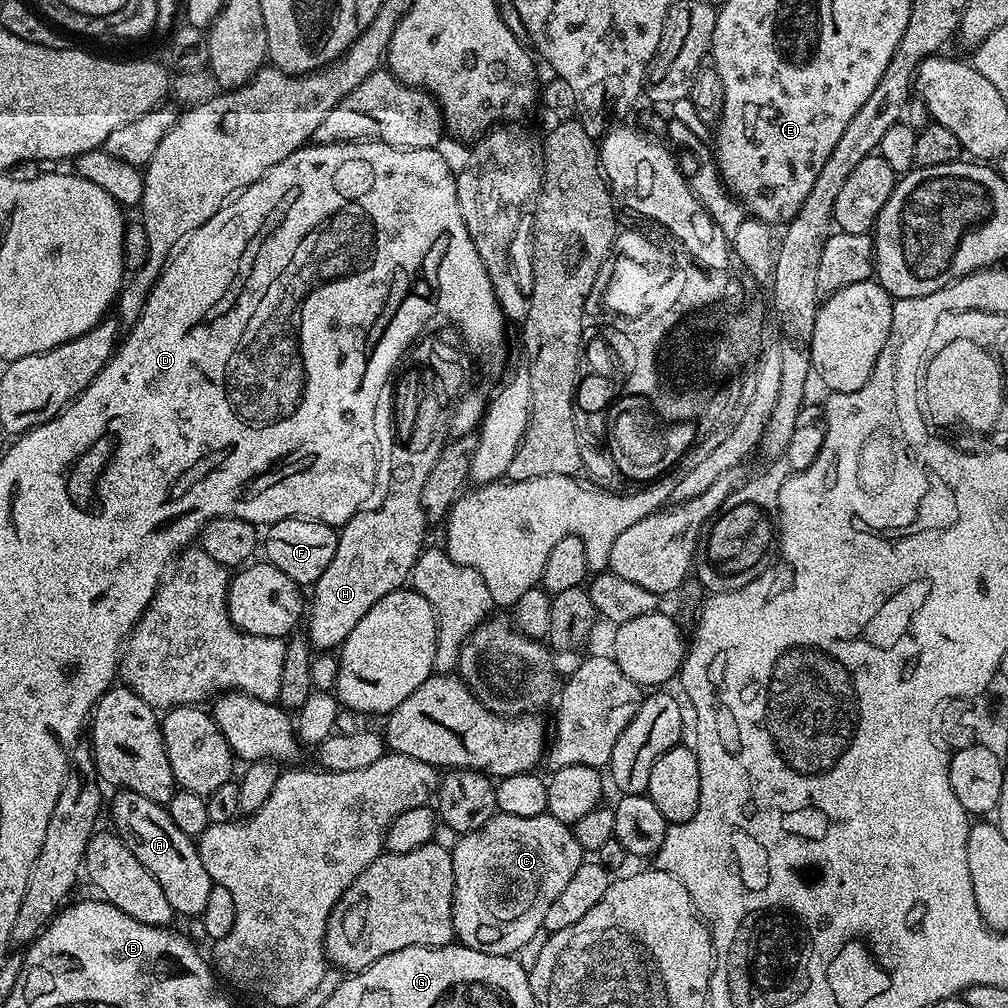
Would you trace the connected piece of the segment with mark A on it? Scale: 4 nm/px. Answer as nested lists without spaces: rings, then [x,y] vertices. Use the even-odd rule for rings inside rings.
[[[127,790],[117,791],[115,795],[111,825],[115,834],[161,884],[174,912],[180,916],[199,918],[202,910],[206,910],[206,898],[210,898],[213,883],[202,866],[197,841],[174,826],[174,818],[170,818],[165,805],[155,804],[150,802],[150,798],[142,798],[142,794]]]

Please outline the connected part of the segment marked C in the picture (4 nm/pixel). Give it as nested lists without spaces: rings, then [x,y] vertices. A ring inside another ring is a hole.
[[[500,812],[492,816],[486,826],[463,833],[450,848],[454,866],[454,894],[452,895],[452,931],[455,939],[470,950],[495,956],[516,954],[534,934],[544,926],[546,910],[554,898],[574,878],[580,864],[585,863],[584,847],[574,838],[571,827],[547,814],[534,818],[514,818],[514,814]]]

